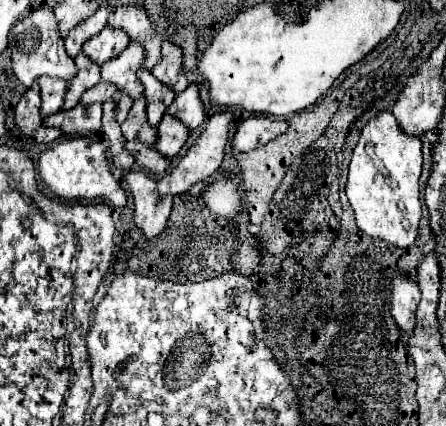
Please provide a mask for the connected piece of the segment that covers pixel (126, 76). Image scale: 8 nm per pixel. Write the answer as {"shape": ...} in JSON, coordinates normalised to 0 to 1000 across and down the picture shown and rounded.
{"shape":[[[291,99],[291,108],[260,136],[242,141],[224,155],[224,174],[233,192],[251,192],[265,211],[278,211],[296,235],[314,230],[323,216],[318,192],[305,183],[305,169],[323,141],[323,117],[309,99]]]}

